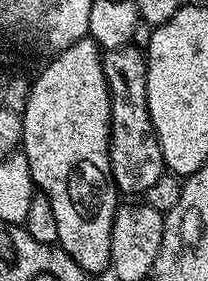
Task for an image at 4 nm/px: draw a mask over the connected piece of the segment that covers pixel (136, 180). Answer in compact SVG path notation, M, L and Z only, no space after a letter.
M135 44L125 45L123 49L109 49L103 54L106 87L110 95L110 139L108 140L108 154L110 155L110 171L112 182L117 190L124 193L147 194L160 177L165 176L164 156L162 147L158 143L158 135L154 131L154 123L150 119L148 100L146 99L146 71L148 62L143 48L136 49Z

